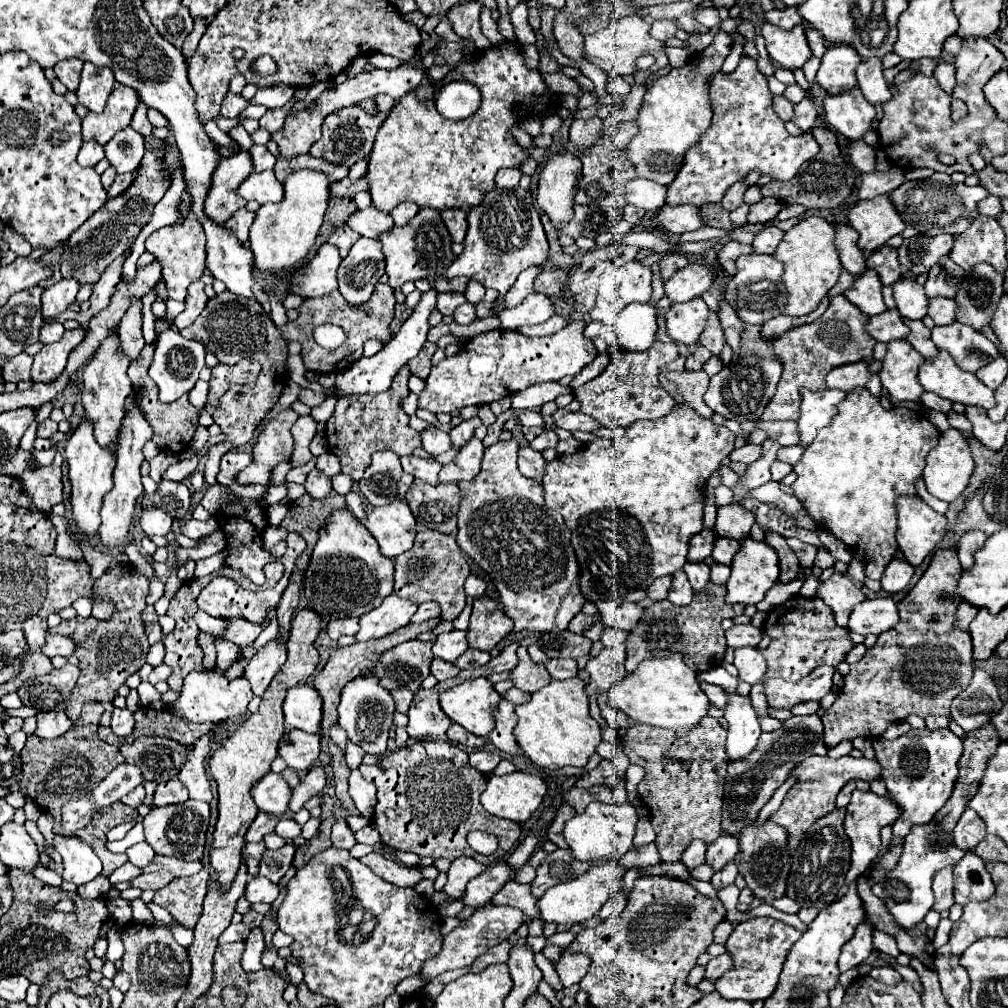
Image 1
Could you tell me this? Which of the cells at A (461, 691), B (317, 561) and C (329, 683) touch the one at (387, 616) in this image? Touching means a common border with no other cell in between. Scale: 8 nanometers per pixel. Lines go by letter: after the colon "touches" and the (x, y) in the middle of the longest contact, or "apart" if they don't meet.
A: apart
B: touches (376, 606)
C: touches (384, 636)

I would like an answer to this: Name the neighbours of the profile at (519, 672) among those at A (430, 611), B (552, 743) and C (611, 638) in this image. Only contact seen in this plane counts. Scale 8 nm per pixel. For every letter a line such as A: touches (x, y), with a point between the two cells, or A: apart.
A: apart
B: touches (542, 687)
C: apart

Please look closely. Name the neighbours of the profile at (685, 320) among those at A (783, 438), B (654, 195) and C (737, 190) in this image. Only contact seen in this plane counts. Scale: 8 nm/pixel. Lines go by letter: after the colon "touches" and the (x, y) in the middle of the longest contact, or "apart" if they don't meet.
A: apart
B: apart
C: apart

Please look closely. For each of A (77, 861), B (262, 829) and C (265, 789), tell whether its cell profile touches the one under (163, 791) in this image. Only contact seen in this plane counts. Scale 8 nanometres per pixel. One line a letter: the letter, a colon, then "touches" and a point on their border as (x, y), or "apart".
A: apart
B: apart
C: apart

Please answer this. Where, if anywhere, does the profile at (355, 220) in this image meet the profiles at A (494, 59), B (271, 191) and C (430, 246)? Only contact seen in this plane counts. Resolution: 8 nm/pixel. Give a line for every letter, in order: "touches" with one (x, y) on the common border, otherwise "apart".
A: touches (380, 209)
B: apart
C: touches (386, 231)

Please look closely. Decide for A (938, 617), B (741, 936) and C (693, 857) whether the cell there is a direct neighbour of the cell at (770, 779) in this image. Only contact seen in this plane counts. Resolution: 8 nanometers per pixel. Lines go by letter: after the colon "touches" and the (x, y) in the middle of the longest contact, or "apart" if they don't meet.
A: touches (823, 732)
B: apart
C: apart

